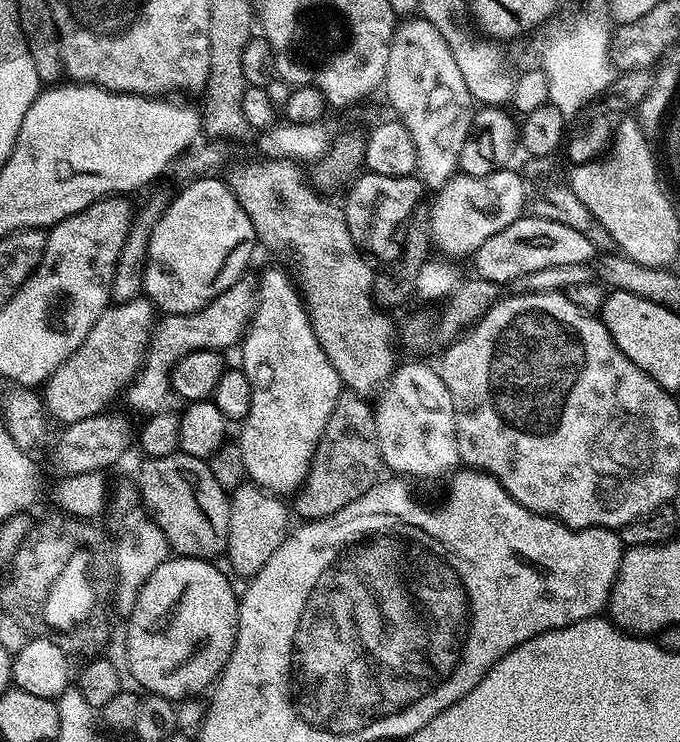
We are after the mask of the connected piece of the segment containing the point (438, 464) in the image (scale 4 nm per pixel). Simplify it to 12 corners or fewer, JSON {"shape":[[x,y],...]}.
{"shape":[[428,364],[393,371],[374,400],[389,473],[461,463],[450,390]]}

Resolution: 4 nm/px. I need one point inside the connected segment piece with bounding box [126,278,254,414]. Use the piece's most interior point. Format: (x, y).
(223, 322)

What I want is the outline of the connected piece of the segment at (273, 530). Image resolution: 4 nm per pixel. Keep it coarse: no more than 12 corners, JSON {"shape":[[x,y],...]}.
{"shape":[[245,482],[230,496],[226,561],[251,578],[289,534],[279,495]]}

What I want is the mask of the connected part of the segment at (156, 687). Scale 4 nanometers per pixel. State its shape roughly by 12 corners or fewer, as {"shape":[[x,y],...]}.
{"shape":[[169,558],[126,620],[126,672],[207,693],[240,602],[212,560]]}

